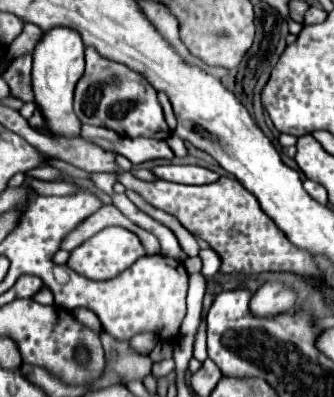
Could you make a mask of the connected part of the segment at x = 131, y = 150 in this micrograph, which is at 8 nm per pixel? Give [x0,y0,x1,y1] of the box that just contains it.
[92,136,174,164]

